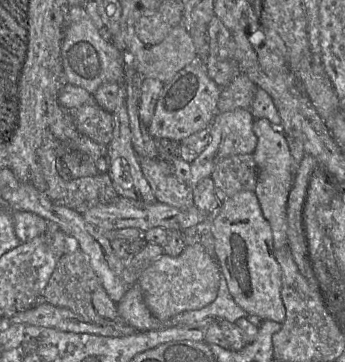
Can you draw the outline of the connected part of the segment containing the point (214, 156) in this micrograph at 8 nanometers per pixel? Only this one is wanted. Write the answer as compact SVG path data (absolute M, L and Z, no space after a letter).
M235 109L229 112L216 113L209 125L210 141L200 155L190 163L191 177L187 184L193 188L202 179L210 177L216 165L224 158L253 154L257 145L257 137L253 132L254 118L248 109Z

